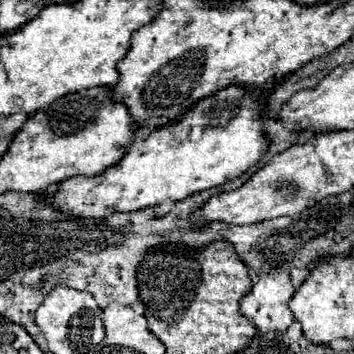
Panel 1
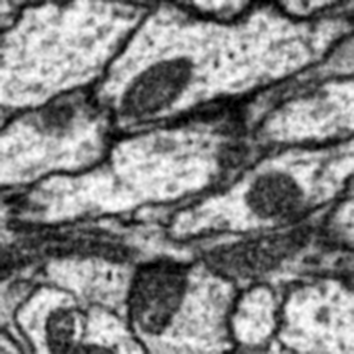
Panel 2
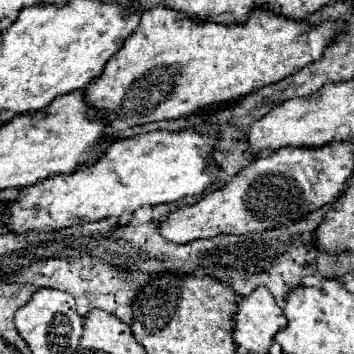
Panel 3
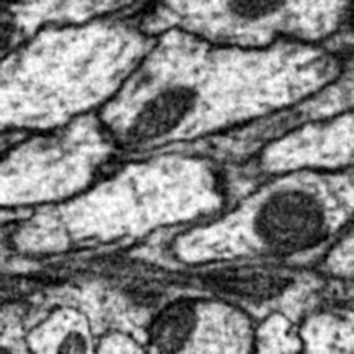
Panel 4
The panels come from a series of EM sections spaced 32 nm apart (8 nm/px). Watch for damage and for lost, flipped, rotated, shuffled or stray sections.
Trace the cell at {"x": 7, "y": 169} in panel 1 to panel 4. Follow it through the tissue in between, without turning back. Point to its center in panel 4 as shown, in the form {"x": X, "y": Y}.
{"x": 42, "y": 170}

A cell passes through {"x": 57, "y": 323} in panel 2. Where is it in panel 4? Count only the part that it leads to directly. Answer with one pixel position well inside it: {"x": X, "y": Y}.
{"x": 63, "y": 345}

